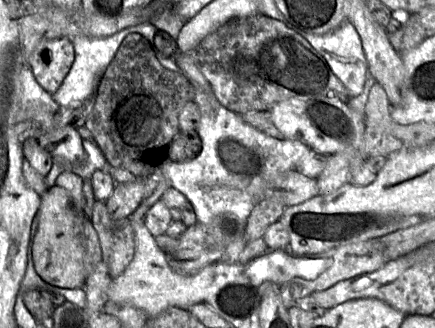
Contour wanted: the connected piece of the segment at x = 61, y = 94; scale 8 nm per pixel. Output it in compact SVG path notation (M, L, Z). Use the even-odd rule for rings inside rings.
M147 22L140 26L122 29L105 37L90 37L87 35L75 35L71 37L74 46L74 60L61 85L53 93L54 100L59 106L72 106L79 105L91 99L99 73L108 66L124 38L130 33L138 33L146 38L151 43L152 47L154 47L154 39L157 32L157 27L152 22Z

